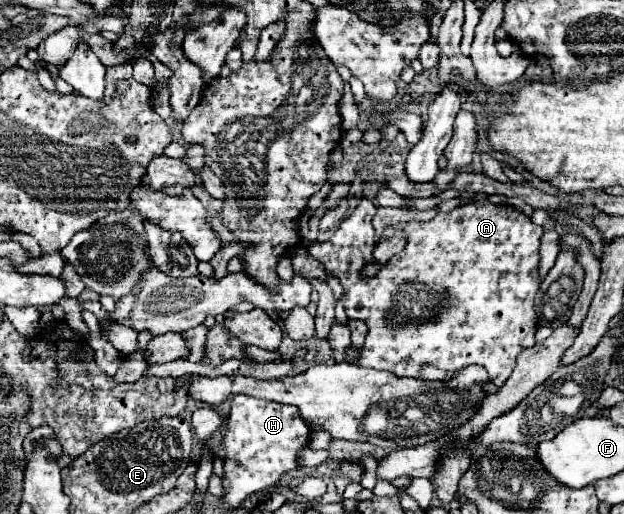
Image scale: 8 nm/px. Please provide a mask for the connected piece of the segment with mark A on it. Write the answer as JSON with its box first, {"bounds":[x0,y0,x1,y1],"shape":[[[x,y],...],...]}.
{"bounds":[308,199,544,387],"shape":[[[360,199],[360,205],[352,211],[352,215],[348,219],[342,221],[342,225],[334,231],[334,235],[328,241],[324,241],[324,243],[318,241],[312,247],[308,247],[310,249],[308,253],[316,261],[320,261],[324,265],[326,273],[338,277],[338,281],[342,283],[342,287],[344,287],[344,309],[346,309],[346,315],[350,319],[360,319],[360,321],[364,321],[368,325],[368,335],[366,335],[364,351],[360,353],[358,365],[380,371],[390,371],[396,377],[416,377],[416,379],[420,377],[422,365],[434,365],[434,367],[446,369],[446,371],[458,371],[458,369],[464,369],[468,365],[482,365],[484,369],[488,369],[490,381],[496,387],[502,387],[504,381],[510,377],[514,365],[516,365],[516,355],[522,349],[528,349],[528,347],[532,347],[536,343],[534,341],[534,325],[536,325],[534,297],[536,297],[536,291],[540,287],[540,277],[538,277],[538,261],[540,261],[540,255],[538,255],[538,247],[540,247],[540,237],[542,237],[544,229],[538,227],[538,225],[534,225],[532,219],[528,219],[524,213],[516,211],[516,207],[510,207],[510,205],[492,205],[490,201],[468,203],[468,205],[462,205],[462,207],[452,209],[450,213],[438,213],[428,223],[408,221],[408,245],[402,249],[402,253],[394,255],[388,263],[380,265],[378,267],[378,273],[374,277],[364,277],[364,275],[360,275],[360,271],[362,271],[364,265],[372,263],[372,253],[366,253],[366,255],[360,257],[360,223],[362,221],[370,221],[374,217],[374,213],[376,213],[374,203],[370,199]]]}

